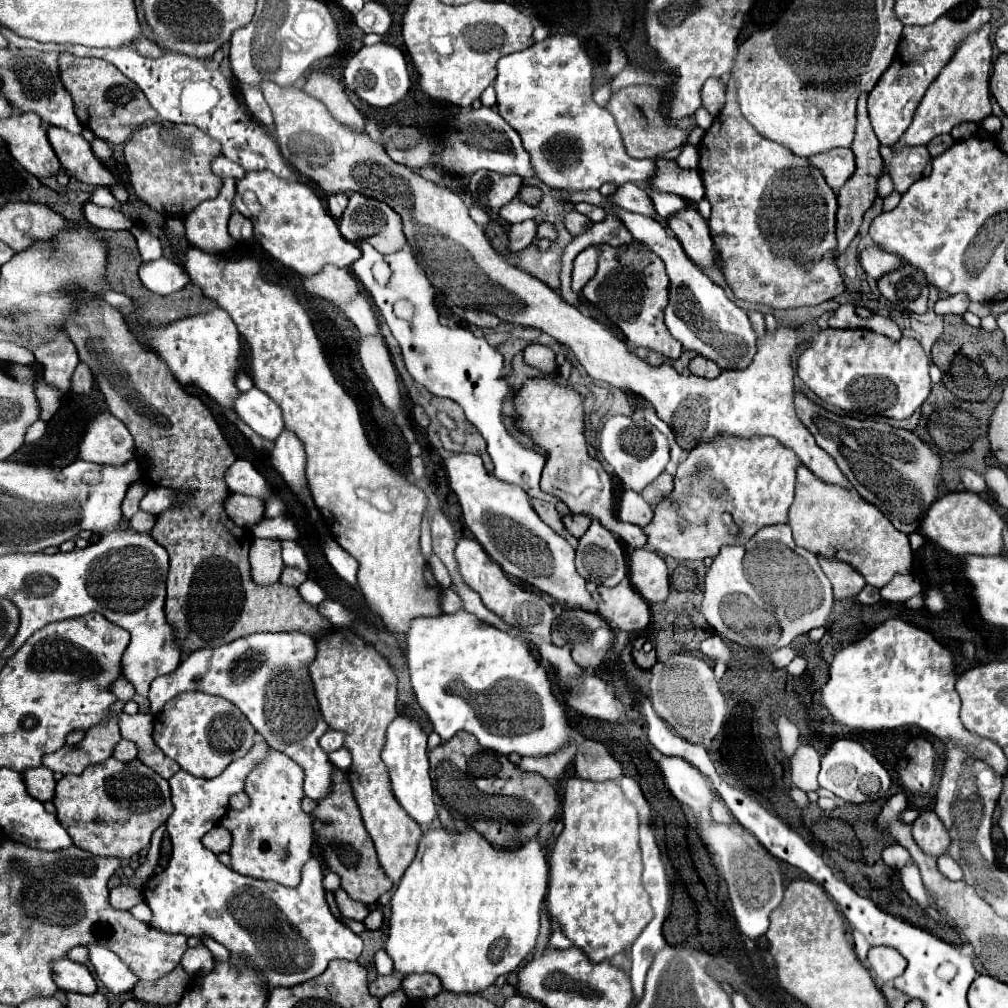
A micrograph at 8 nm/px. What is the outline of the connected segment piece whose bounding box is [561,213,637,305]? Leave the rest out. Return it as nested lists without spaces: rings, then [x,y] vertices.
[[[607,213],[605,221],[595,223],[585,233],[573,237],[573,241],[565,247],[563,267],[561,267],[561,297],[567,303],[579,305],[579,297],[571,291],[571,265],[573,265],[573,259],[583,249],[587,249],[589,245],[603,245],[603,243],[619,247],[619,245],[629,245],[629,243],[637,243],[637,241],[629,235],[629,231],[625,231],[625,225],[613,213]]]

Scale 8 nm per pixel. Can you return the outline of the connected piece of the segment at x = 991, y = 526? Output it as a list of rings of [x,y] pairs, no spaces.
[[[945,493],[927,511],[921,521],[921,533],[937,547],[951,555],[1001,555],[1003,553],[1003,519],[977,493]]]

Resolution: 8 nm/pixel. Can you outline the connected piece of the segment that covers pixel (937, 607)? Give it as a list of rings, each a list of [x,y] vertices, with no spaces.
[[[929,589],[927,595],[925,595],[925,607],[931,611],[931,613],[939,613],[947,607],[947,601],[943,597],[943,593],[939,589]]]

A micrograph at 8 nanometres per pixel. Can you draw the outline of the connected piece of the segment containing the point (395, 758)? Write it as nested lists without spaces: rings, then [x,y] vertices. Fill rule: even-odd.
[[[397,717],[389,729],[387,729],[387,743],[383,749],[383,761],[391,775],[393,795],[403,805],[403,809],[419,823],[429,825],[435,815],[435,803],[433,803],[433,781],[429,777],[429,759],[427,759],[427,733],[421,729],[421,725],[415,719],[409,717]]]

